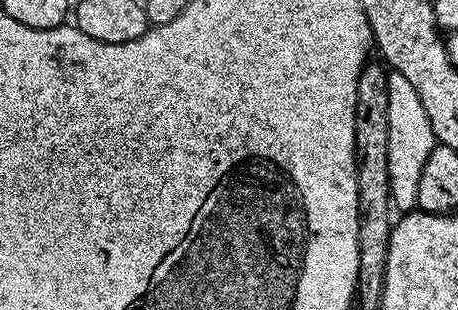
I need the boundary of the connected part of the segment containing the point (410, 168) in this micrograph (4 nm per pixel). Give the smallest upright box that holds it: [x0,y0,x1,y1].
[388,72,435,215]

